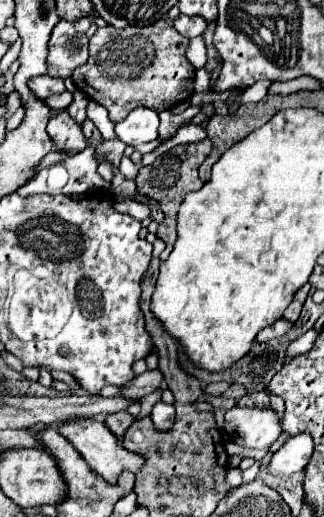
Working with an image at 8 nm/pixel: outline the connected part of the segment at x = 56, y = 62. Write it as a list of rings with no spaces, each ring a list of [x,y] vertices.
[[[61,21],[55,25],[49,39],[49,57],[47,57],[47,75],[67,79],[71,73],[87,61],[87,35],[79,33],[73,23]]]

